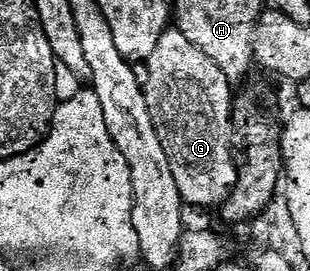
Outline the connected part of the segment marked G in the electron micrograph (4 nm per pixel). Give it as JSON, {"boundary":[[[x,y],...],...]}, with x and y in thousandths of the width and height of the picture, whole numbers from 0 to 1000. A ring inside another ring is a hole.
{"boundary":[[[545,103],[506,148],[506,177],[494,177],[487,210],[468,232],[474,288],[461,303],[461,351],[481,384],[481,428],[494,428],[494,472],[506,472],[506,517],[519,517],[519,546],[532,546],[532,576],[545,576],[545,620],[558,635],[558,664],[571,664],[571,694],[584,708],[594,749],[616,760],[716,764],[745,727],[745,697],[765,679],[765,620],[752,557],[765,539],[765,483],[752,432],[752,310],[597,133],[571,107]]]}

